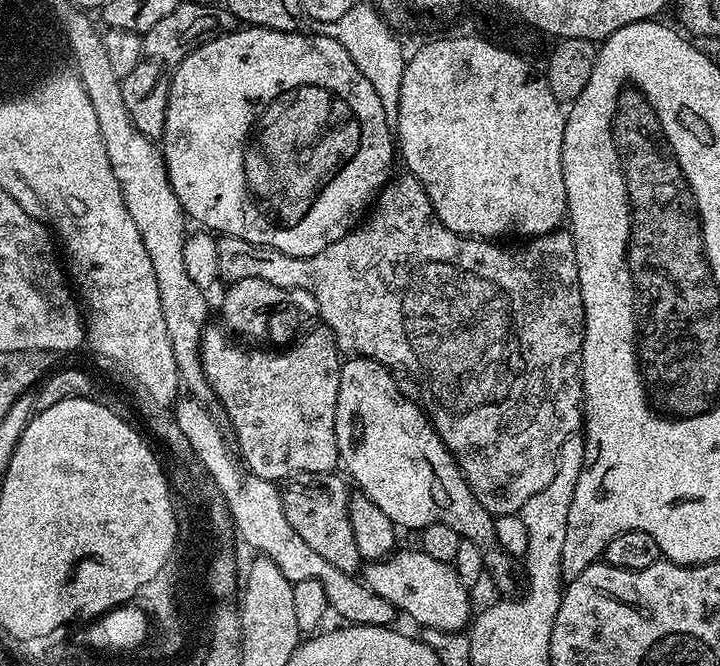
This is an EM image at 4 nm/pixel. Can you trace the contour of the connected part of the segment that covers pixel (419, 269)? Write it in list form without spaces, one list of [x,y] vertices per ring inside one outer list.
[[[411,174],[393,175],[380,189],[371,205],[370,211],[359,221],[357,227],[347,232],[338,242],[330,242],[326,250],[318,250],[313,256],[291,256],[282,254],[270,246],[251,244],[242,238],[221,235],[217,239],[218,270],[220,280],[233,284],[246,278],[262,278],[279,288],[295,290],[301,288],[312,295],[316,308],[320,311],[323,327],[332,332],[337,348],[345,357],[365,356],[389,366],[404,368],[420,384],[420,400],[429,420],[436,427],[436,433],[454,457],[460,472],[466,478],[474,498],[493,517],[515,516],[523,513],[526,502],[534,498],[550,482],[556,473],[562,442],[577,435],[584,423],[584,381],[580,378],[579,363],[564,364],[579,353],[584,341],[584,307],[582,290],[578,278],[578,258],[576,243],[572,241],[571,231],[557,230],[547,232],[545,236],[533,236],[527,241],[524,252],[511,252],[508,248],[499,248],[499,243],[488,238],[463,236],[450,230],[436,217],[434,206],[418,178]]]

